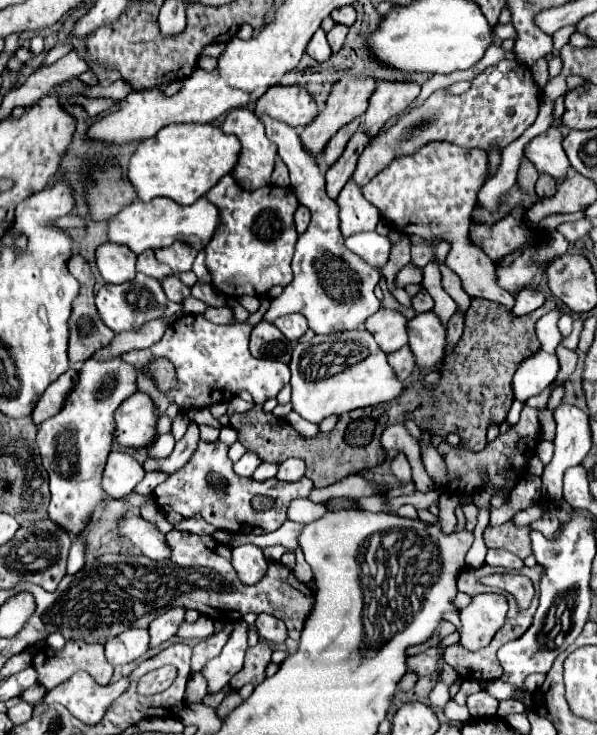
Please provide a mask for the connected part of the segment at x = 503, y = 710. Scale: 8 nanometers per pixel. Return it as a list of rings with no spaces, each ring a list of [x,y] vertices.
[[[500,701],[500,705],[498,705],[500,717],[506,717],[510,713],[522,713],[522,711],[524,711],[524,705],[520,701]]]

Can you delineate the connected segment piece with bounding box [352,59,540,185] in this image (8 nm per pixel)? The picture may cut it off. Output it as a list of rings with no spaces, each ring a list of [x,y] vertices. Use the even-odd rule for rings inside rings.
[[[504,59],[474,77],[466,93],[448,95],[444,91],[434,91],[424,105],[412,109],[408,115],[402,115],[394,127],[366,145],[352,179],[356,185],[366,185],[378,171],[382,171],[382,167],[390,163],[392,157],[408,155],[428,141],[452,141],[468,149],[488,149],[490,145],[500,145],[504,149],[536,121],[538,103],[540,95],[530,71],[514,59]],[[494,71],[498,71],[498,83],[490,83],[490,75]]]

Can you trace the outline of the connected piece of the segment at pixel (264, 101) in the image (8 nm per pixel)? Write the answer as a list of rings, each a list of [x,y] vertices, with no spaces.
[[[276,85],[258,99],[254,113],[270,115],[272,119],[284,121],[290,127],[304,127],[318,115],[314,97],[300,85]]]

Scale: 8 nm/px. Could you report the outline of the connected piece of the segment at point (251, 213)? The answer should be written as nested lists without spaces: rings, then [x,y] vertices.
[[[224,175],[206,197],[212,203],[218,203],[220,209],[220,225],[204,249],[212,285],[228,297],[246,293],[266,295],[274,285],[286,287],[292,281],[290,261],[298,239],[292,215],[300,203],[292,189],[266,185],[246,191],[238,187],[230,175]]]

